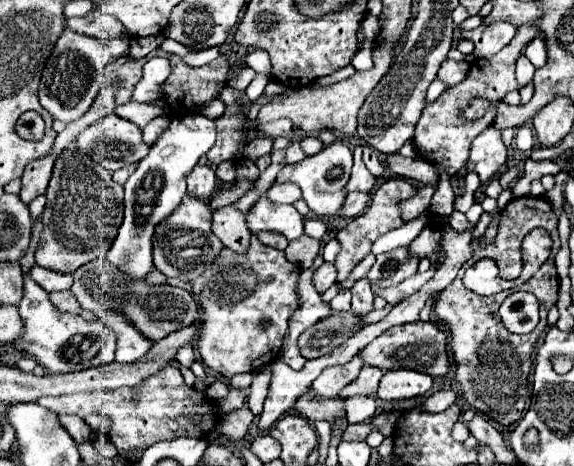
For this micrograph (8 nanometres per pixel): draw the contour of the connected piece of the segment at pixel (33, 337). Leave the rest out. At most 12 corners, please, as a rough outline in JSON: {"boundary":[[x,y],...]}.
{"boundary":[[24,272],[20,352],[52,374],[114,362],[114,332]]}

